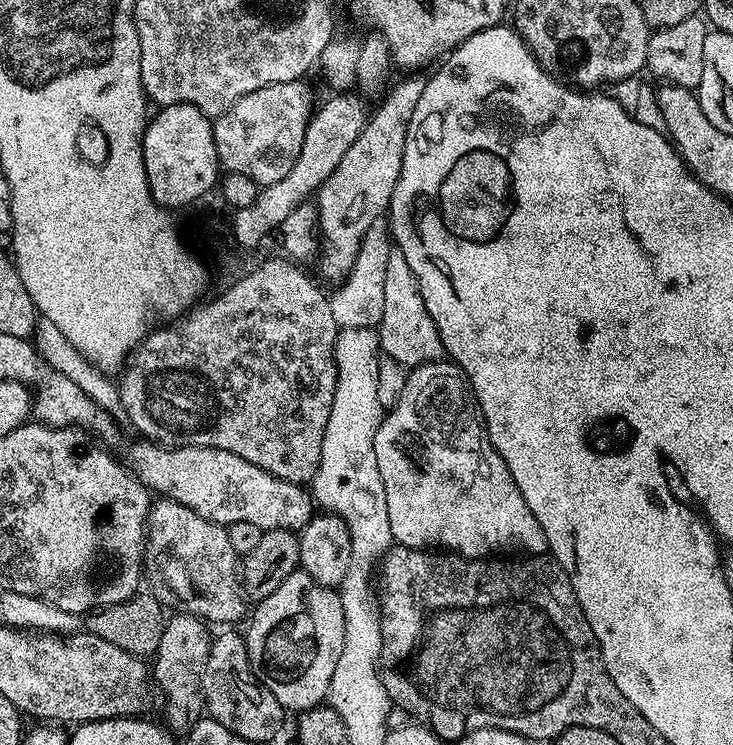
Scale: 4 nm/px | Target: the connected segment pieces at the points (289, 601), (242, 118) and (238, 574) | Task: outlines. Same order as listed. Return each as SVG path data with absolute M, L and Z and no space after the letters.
M298 570L253 608L256 609L253 612L251 609L246 631L248 664L253 677L289 713L299 714L323 705L346 634L339 591L314 582L310 574Z
M299 79L262 86L262 90L254 90L238 98L230 110L215 117L212 125L214 146L221 165L227 171L246 174L246 178L258 186L273 184L278 182L278 178L286 178L286 174L290 174L290 166L294 166L302 150L308 121L314 111L312 92L304 83Z
M160 498L149 507L143 575L147 587L152 587L151 595L165 609L199 616L212 626L236 626L245 619L242 564L234 546L230 546L227 527L194 514L178 502Z

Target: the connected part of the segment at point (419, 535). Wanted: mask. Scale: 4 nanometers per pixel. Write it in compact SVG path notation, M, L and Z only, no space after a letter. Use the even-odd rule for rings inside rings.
M443 358L443 359L440 359L440 360L434 360L434 361L426 361L426 363L425 363L425 364L420 364L420 365L418 365L418 366L416 366L416 367L413 367L413 368L412 368L412 369L411 369L411 371L409 371L409 372L408 372L408 373L407 373L407 375L405 375L405 377L404 377L404 385L403 385L403 386L402 386L402 394L401 394L401 395L400 395L400 397L399 397L399 398L398 398L398 402L397 402L397 403L396 403L396 405L395 405L395 406L394 406L394 407L393 407L393 408L390 408L390 409L387 409L387 411L385 411L385 414L384 414L384 419L383 419L383 420L381 420L381 422L380 422L380 425L379 425L379 426L378 426L378 430L377 430L377 431L376 431L376 433L375 433L375 434L374 434L374 458L378 458L378 474L382 474L382 486L383 486L383 487L384 487L384 489L385 489L385 490L386 490L386 514L390 514L390 534L391 534L391 535L392 535L392 539L393 539L393 541L395 541L395 543L396 543L396 544L397 544L397 545L399 545L399 547L401 547L401 548L419 548L419 549L421 549L421 550L447 550L447 551L448 551L448 552L449 552L449 553L452 553L452 554L455 554L455 555L457 555L457 556L463 556L463 557L464 557L464 559L465 559L465 560L483 560L483 559L485 559L485 558L492 558L492 557L495 557L495 556L496 556L496 555L497 555L497 554L504 554L504 553L500 553L500 552L524 552L524 553L520 553L520 554L527 554L527 555L528 555L528 556L529 556L529 557L533 557L533 556L543 556L543 555L545 555L545 553L547 553L547 552L548 552L548 543L547 543L547 542L546 542L546 534L545 534L545 533L544 533L544 531L543 531L543 530L542 530L542 526L538 526L538 518L534 518L534 510L530 510L530 506L526 506L526 498L522 498L522 494L521 494L521 493L520 493L520 491L519 491L519 490L518 490L518 486L517 486L517 485L516 485L516 483L515 483L515 482L514 482L514 478L510 478L510 470L506 470L506 462L505 462L505 461L504 461L504 460L503 460L503 459L502 459L502 457L501 457L501 456L500 456L500 455L499 455L499 454L498 454L498 450L494 450L494 446L493 446L493 445L492 445L492 442L491 442L491 440L490 440L490 438L489 438L489 437L488 437L488 431L487 431L487 430L486 430L486 426L485 426L485 425L484 425L484 417L483 417L483 416L481 416L481 414L480 414L480 407L478 407L478 406L477 406L477 405L476 405L476 396L475 396L475 395L474 395L474 394L473 394L473 393L472 393L472 385L471 385L471 384L469 384L469 383L468 383L468 378L467 378L467 376L465 376L465 375L464 375L464 371L462 371L462 369L461 369L461 368L460 368L460 367L458 367L458 365L457 365L457 364L453 364L453 363L452 363L452 361L451 361L451 360L449 360L449 359L447 359L447 358Z

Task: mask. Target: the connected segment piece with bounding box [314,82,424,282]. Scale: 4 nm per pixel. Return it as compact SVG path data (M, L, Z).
M423 83L396 84L383 93L380 106L369 115L364 123L362 134L354 138L354 146L342 154L342 162L326 178L326 182L316 192L314 203L316 206L316 217L320 223L321 249L318 253L318 265L320 264L321 281L333 280L339 282L345 280L354 266L354 260L358 258L358 250L369 239L368 231L376 219L383 217L388 210L388 203L392 197L394 186L398 182L398 174L402 170L402 154L406 146L406 130L410 126L410 118L414 118L414 106L422 99Z

